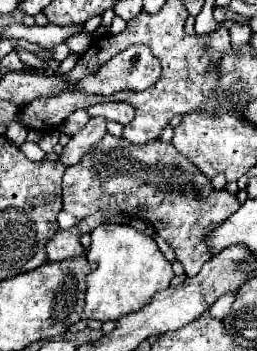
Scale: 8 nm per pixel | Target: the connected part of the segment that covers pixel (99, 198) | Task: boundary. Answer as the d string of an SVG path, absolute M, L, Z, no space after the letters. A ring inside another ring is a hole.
M106 134L98 146L102 150L90 150L82 162L70 166L62 178L62 200L64 212L74 214L76 218L86 218L96 210L126 210L128 214L150 222L166 244L174 250L176 260L182 262L186 276L198 274L202 264L210 260L206 244L202 238L206 230L218 226L230 214L238 210L238 200L226 190L214 190L210 180L200 174L200 170L182 158L172 144L154 140L142 146L134 146L124 138ZM164 168L172 168L186 176L190 182L158 182Z

